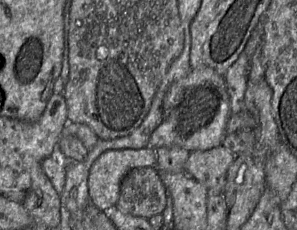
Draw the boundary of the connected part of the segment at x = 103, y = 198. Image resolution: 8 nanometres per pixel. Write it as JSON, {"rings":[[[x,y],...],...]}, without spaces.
{"rings":[[[155,149],[108,150],[93,162],[88,176],[90,202],[103,212],[115,208],[125,175],[137,167],[155,167]]]}

